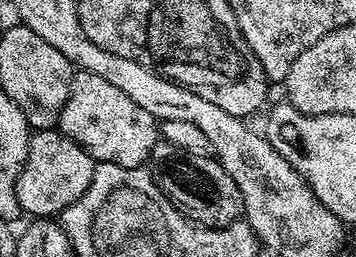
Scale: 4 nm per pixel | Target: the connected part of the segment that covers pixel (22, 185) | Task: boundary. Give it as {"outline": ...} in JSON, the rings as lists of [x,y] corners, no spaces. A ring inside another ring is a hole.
{"outline":[[[57,129],[34,131],[28,145],[28,157],[16,177],[16,201],[30,217],[58,217],[92,185],[96,160],[76,141]]]}

